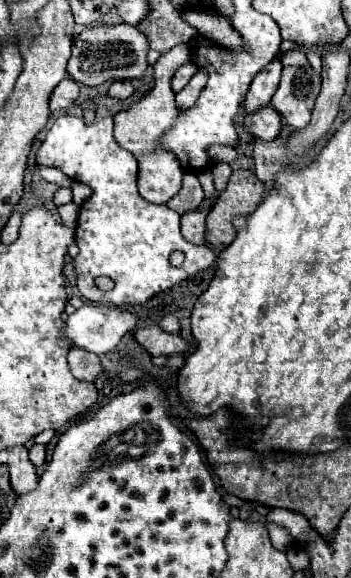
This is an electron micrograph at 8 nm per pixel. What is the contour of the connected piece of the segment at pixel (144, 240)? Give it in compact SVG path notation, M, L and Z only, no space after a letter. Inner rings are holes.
M70 114L58 116L38 148L36 162L58 166L72 180L92 188L92 196L80 206L76 228L76 246L80 248L74 262L78 272L78 290L86 300L126 308L146 304L182 280L206 270L214 262L214 252L208 246L194 246L182 238L180 216L174 210L166 204L150 204L138 194L138 160L114 140L112 128L112 118L86 124L82 118ZM174 250L182 250L186 256L184 264L178 268L168 260ZM96 276L112 278L114 288L102 292L94 284Z

